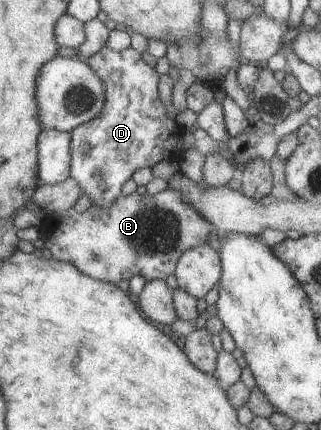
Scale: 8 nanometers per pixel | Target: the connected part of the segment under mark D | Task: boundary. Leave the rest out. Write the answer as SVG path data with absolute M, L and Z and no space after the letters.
M102 46L94 55L84 59L91 65L92 71L103 81L105 88L105 98L103 110L100 115L90 119L88 123L71 130L70 133L70 168L69 177L74 179L80 187L81 195L85 195L92 205L100 209L108 209L115 205L121 194L121 186L132 174L141 168L152 168L161 160L168 160L168 155L172 159L181 156L182 137L180 137L180 127L166 115L166 109L157 93L157 83L159 74L155 69L148 67L142 60L140 53L130 46L123 51L112 51L108 47Z

